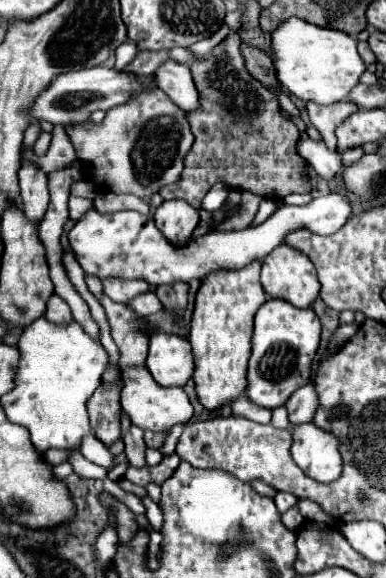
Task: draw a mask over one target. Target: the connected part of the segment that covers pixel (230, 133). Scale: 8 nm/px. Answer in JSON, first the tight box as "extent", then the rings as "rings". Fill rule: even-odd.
{"extent":[159,31,311,209],"rings":[[[231,31],[211,51],[211,55],[191,65],[193,81],[201,97],[201,109],[187,115],[195,143],[185,157],[181,179],[173,185],[161,187],[159,195],[163,199],[183,199],[199,209],[201,199],[215,183],[225,183],[239,191],[251,187],[251,193],[267,199],[281,199],[289,193],[311,191],[309,179],[303,175],[303,171],[309,171],[309,165],[293,147],[299,131],[291,121],[281,117],[275,95],[269,93],[257,79],[249,77],[239,45],[239,33]],[[263,135],[267,139],[267,147],[263,147]]]}

